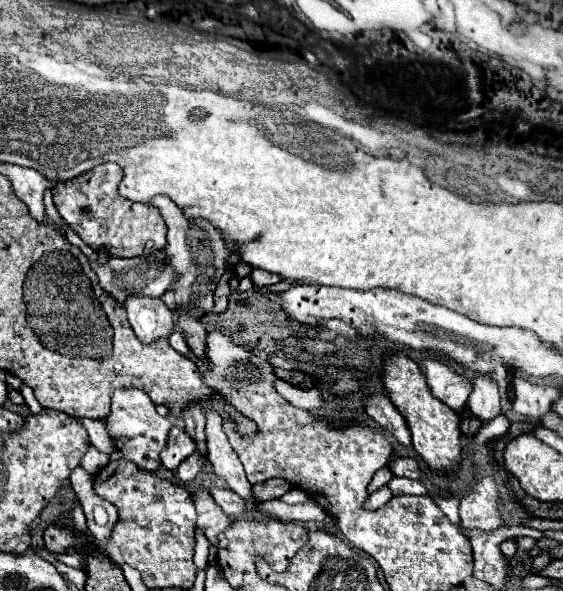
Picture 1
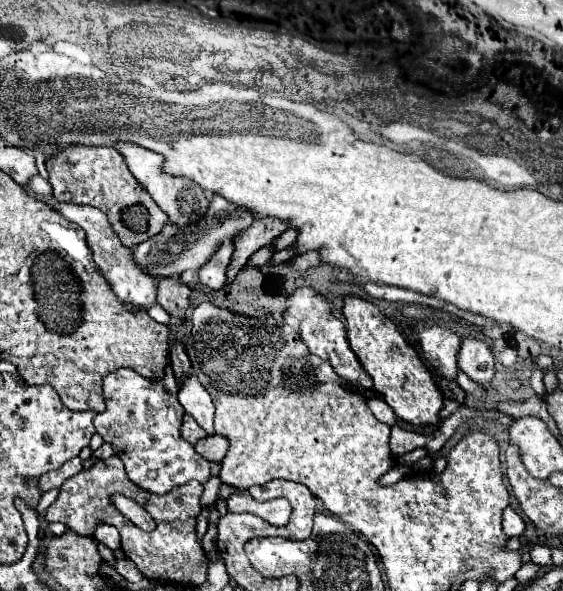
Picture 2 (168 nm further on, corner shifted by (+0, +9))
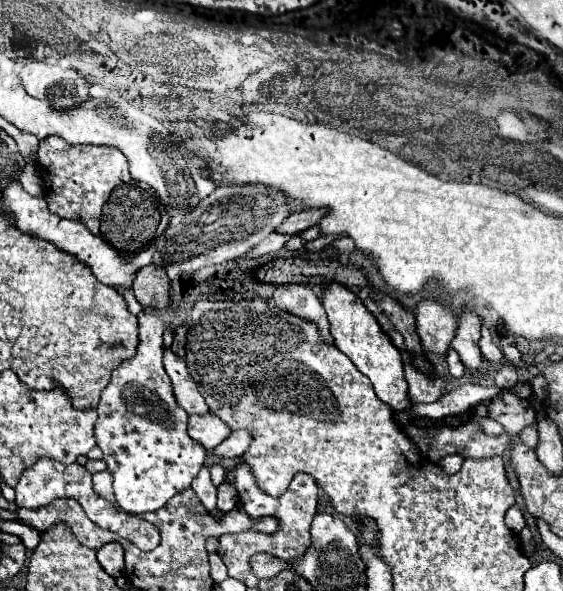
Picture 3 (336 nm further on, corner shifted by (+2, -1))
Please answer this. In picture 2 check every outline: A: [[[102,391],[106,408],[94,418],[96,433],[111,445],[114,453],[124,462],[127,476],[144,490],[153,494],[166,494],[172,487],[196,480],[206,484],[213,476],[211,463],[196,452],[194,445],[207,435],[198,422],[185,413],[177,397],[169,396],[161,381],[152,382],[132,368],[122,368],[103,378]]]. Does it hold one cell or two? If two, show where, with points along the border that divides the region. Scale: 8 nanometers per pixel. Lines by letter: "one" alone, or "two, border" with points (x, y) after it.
A: two, border (185, 413), (180, 422), (179, 433), (186, 441), (193, 445)

